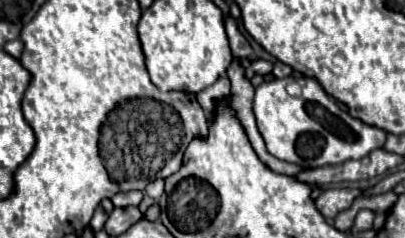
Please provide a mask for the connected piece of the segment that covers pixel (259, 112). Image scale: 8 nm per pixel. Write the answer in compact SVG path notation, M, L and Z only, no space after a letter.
M282 78L282 80L270 80L270 82L262 82L256 88L254 94L254 116L256 116L256 124L258 130L266 142L266 148L272 156L276 156L278 160L286 160L286 162L294 162L300 166L308 166L308 168L320 168L320 166L328 166L328 164L340 164L346 162L350 158L364 158L366 154L370 154L376 148L382 148L386 142L386 132L376 128L376 126L368 126L352 116L348 116L346 112L342 112L342 122L350 128L350 138L346 136L338 136L336 132L328 130L320 120L316 120L316 116L312 114L310 106L322 106L322 108L338 108L332 98L320 88L320 84L314 78L302 78L300 86L302 86L302 94L300 96L290 96L286 92L286 86L292 82L292 78Z

